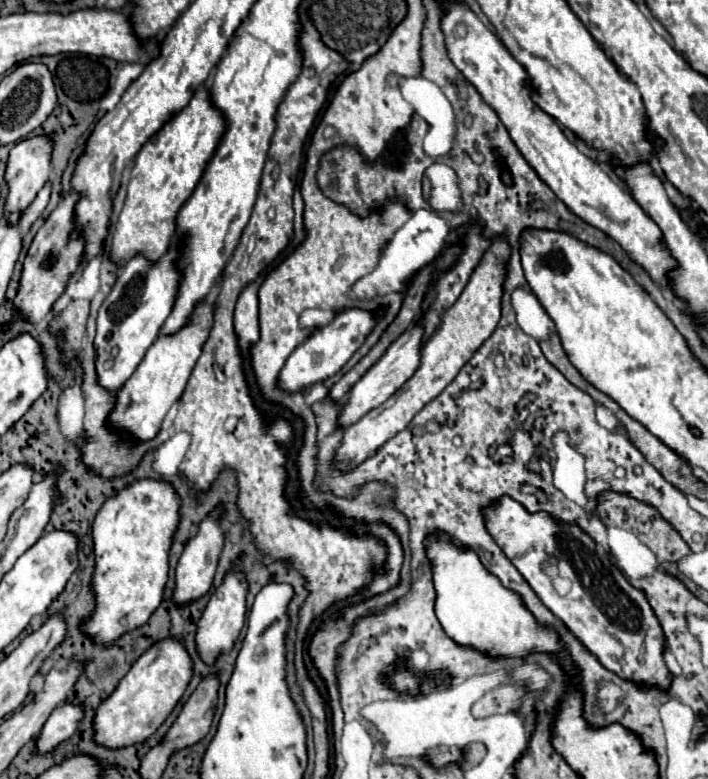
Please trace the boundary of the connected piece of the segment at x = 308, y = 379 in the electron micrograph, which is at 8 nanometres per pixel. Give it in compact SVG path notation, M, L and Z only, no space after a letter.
M348 309L338 313L324 329L318 329L314 335L310 335L302 345L298 345L292 355L286 359L280 375L278 375L278 387L286 393L300 393L314 383L320 383L334 373L342 369L342 365L354 355L354 351L364 343L368 333L372 331L372 325L376 325L376 317L370 311L364 309Z

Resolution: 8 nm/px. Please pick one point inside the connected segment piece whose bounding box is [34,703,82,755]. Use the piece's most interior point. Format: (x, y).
(62, 722)

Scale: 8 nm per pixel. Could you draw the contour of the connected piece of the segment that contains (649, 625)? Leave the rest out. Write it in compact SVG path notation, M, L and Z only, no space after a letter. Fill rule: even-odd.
M508 495L492 501L482 509L488 533L522 573L540 601L564 621L564 625L580 639L580 643L598 657L598 661L626 681L642 687L658 687L668 691L672 673L664 663L664 633L642 589L634 589L624 573L612 563L602 549L578 525L554 519L550 513L530 513L522 503ZM554 565L558 575L572 583L566 595L558 595L546 569Z

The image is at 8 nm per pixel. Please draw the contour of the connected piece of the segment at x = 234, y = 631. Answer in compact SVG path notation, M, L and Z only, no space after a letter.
M228 573L224 577L224 583L212 593L212 597L198 621L198 631L196 631L196 651L206 665L214 665L214 661L222 653L228 653L234 647L234 643L244 627L246 591L248 591L248 581L244 579L244 575L242 573Z

